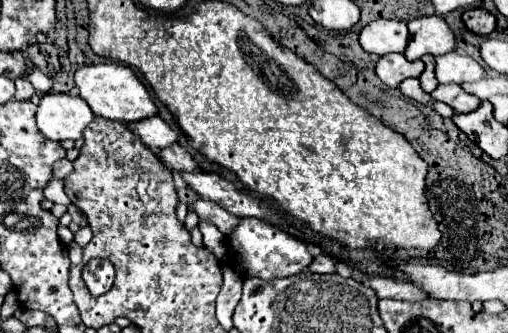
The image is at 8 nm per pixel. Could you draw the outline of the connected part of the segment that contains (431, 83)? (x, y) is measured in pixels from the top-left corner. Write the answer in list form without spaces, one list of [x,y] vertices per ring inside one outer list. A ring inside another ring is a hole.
[[[427,54],[427,56],[423,56],[421,60],[425,62],[425,72],[419,76],[421,88],[423,88],[425,92],[433,92],[433,90],[439,86],[437,78],[435,78],[435,56]]]

